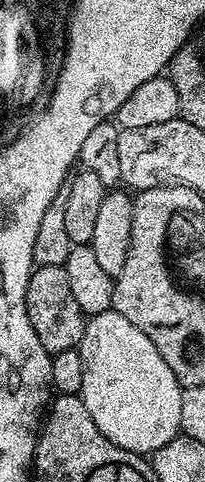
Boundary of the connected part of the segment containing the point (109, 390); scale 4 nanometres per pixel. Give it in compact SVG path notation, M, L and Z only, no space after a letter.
M108 310L89 316L80 344L84 361L84 385L80 392L96 429L120 449L146 457L159 451L181 432L182 393L176 373L160 357L160 349L148 341L128 317Z

